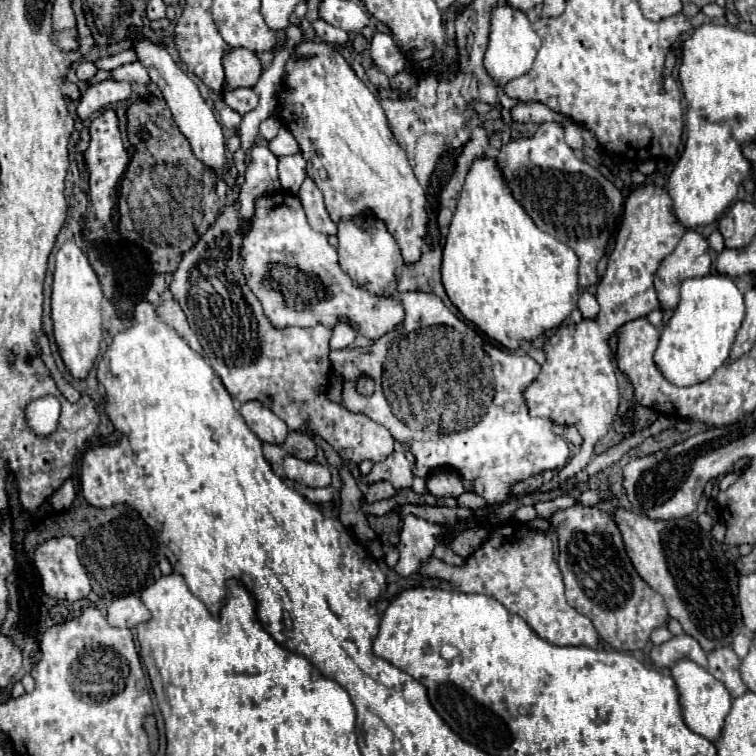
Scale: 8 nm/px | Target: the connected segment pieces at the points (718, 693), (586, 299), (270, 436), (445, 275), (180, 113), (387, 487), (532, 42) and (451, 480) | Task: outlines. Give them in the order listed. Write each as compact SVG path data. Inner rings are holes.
M680 659L678 663L674 663L670 667L670 675L680 693L680 707L682 707L684 723L694 733L698 733L710 741L716 741L724 727L724 717L730 713L730 705L732 705L730 693L726 691L726 687L718 679L714 679L704 667L696 665L690 659Z
M586 291L580 295L578 309L582 311L582 315L584 315L584 317L596 317L596 315L598 315L598 311L600 311L596 297L594 297L592 293L586 293Z
M260 401L242 403L240 413L260 441L270 445L282 445L286 441L288 435L286 423L280 417L276 417L268 407L264 407Z
M496 157L474 159L466 175L444 245L442 283L450 301L468 321L512 351L518 349L520 343L532 341L544 331L562 325L576 307L580 295L578 257L570 247L566 247L566 243L540 231L530 215L526 215L524 207L514 199L514 195L510 195L510 187L506 187L506 179Z
M142 39L142 41L138 41L134 45L134 51L138 53L140 63L150 73L150 79L160 87L160 91L162 91L162 95L164 95L170 111L172 111L172 117L174 117L176 125L180 127L180 131L190 141L194 155L204 165L214 169L218 177L222 177L224 171L226 171L226 155L224 155L226 153L226 145L224 145L224 137L222 137L222 127L216 121L214 109L202 99L202 95L198 91L198 85L174 63L174 59L168 55L168 51L162 45L156 45L152 41Z
M380 481L380 483L372 483L370 487L368 487L368 493L366 493L366 503L374 503L374 501L380 501L380 499L388 499L388 497L392 497L396 491L394 491L394 487L390 485L390 483L386 483L386 481Z
M508 5L494 7L492 9L492 27L490 27L490 45L484 55L484 67L486 67L488 75L492 77L494 85L504 87L512 79L522 77L526 71L530 71L540 45L542 45L540 37L534 33L528 17L522 11L512 9Z
M437 470L426 479L426 487L428 487L428 493L432 493L436 497L452 495L452 497L457 498L460 493L465 491L459 476L445 471L437 472Z

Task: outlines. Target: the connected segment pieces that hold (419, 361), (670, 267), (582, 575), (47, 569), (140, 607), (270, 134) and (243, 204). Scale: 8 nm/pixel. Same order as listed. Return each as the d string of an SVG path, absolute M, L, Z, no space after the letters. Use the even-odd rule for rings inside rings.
M412 291L401 296L406 319L390 335L378 339L372 347L366 347L366 349L348 347L348 349L330 351L330 361L334 369L338 369L344 377L344 391L342 391L344 405L354 413L364 413L376 423L384 425L396 441L404 443L416 457L416 475L428 477L434 469L452 467L460 471L462 479L474 481L474 491L482 495L488 501L488 505L498 505L506 501L510 495L510 487L516 481L522 481L542 471L562 469L570 459L568 443L564 441L564 437L558 437L552 433L552 427L550 427L552 423L548 419L530 417L522 401L522 391L526 385L530 385L530 381L534 381L534 377L540 371L540 365L528 355L522 357L516 353L508 353L488 343L485 343L484 347L482 337L472 327L468 327L462 319L458 319L440 301L440 297L432 293ZM466 367L486 367L488 381L480 379L478 375L480 371L470 371ZM360 375L374 379L376 391L372 397L362 397L358 393L356 383Z
M686 231L678 247L660 263L654 275L654 287L662 309L674 311L680 301L680 283L690 277L710 273L712 259L706 239L696 231Z
M576 505L554 513L550 521L558 531L558 567L564 577L570 607L586 615L594 623L598 635L614 649L644 649L650 641L650 633L666 625L668 609L664 597L656 593L632 567L610 515L592 507Z
M54 537L54 539L48 539L46 543L38 545L38 549L34 551L34 565L40 573L42 589L46 591L48 597L52 597L56 601L68 601L68 603L82 601L92 591L86 569L82 567L82 563L78 559L76 541L72 537Z
M126 595L118 597L108 605L108 623L112 627L136 627L138 623L144 623L150 619L150 611L144 607L142 599L138 595Z
M270 115L268 119L264 119L264 121L260 123L260 135L262 135L266 141L274 139L276 133L278 133L278 129L280 129L280 121L278 121L274 115Z
M254 145L250 149L246 181L240 189L240 215L252 219L256 199L262 195L274 195L274 191L282 191L278 183L278 159L268 145Z

